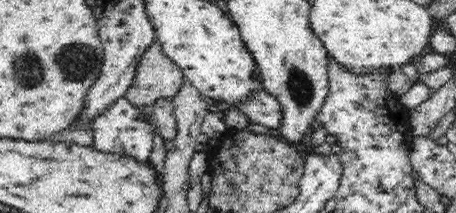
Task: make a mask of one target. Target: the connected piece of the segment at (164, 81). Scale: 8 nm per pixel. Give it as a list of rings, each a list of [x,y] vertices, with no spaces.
[[[155,40],[144,52],[144,57],[136,68],[134,82],[124,94],[124,97],[134,105],[150,106],[153,105],[158,99],[172,99],[173,96],[180,90],[182,83],[185,81],[183,70],[178,67],[168,56],[165,56],[162,51],[162,45],[158,40]]]

